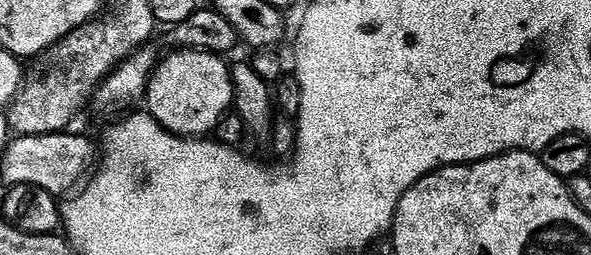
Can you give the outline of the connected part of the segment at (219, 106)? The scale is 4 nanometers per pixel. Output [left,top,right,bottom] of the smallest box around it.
[145,50,235,138]

